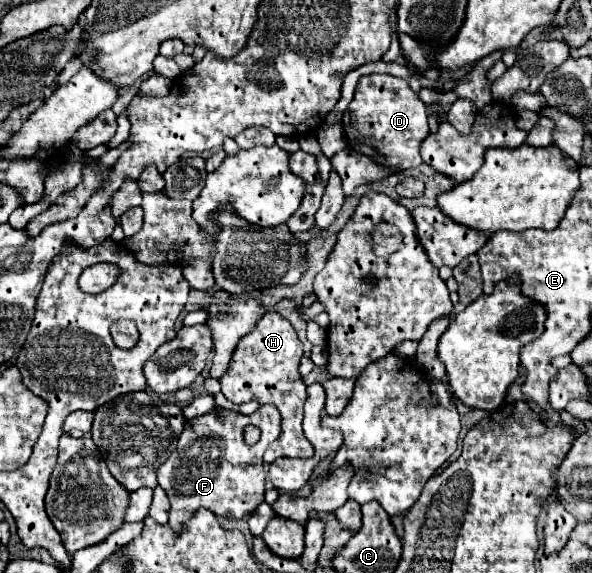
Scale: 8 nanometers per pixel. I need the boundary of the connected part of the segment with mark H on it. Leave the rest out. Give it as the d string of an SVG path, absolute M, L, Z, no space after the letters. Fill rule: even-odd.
M267 311L257 323L257 329L249 333L233 353L233 365L229 373L221 377L221 393L231 403L257 401L259 405L275 405L281 413L281 435L273 441L265 453L265 463L273 463L277 457L313 457L315 449L305 437L302 428L303 405L307 399L307 385L299 375L299 361L303 345L287 319L275 311Z

